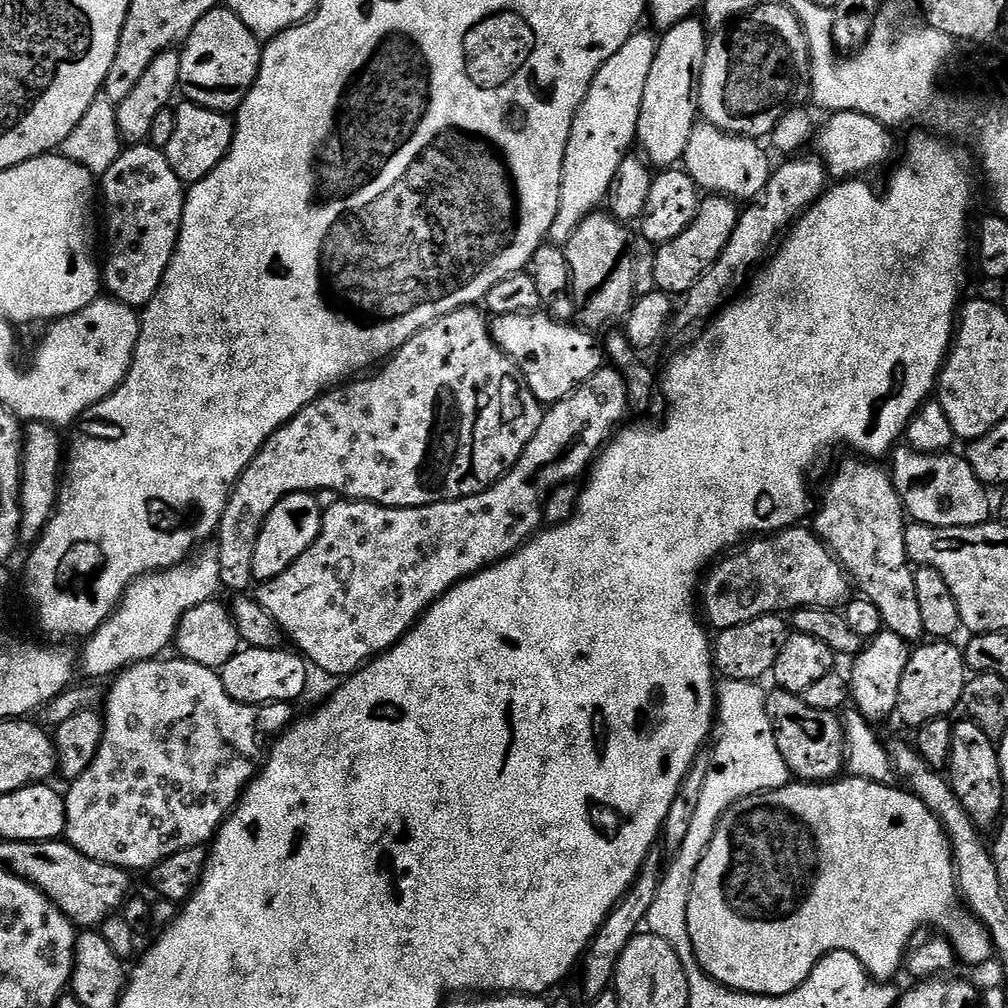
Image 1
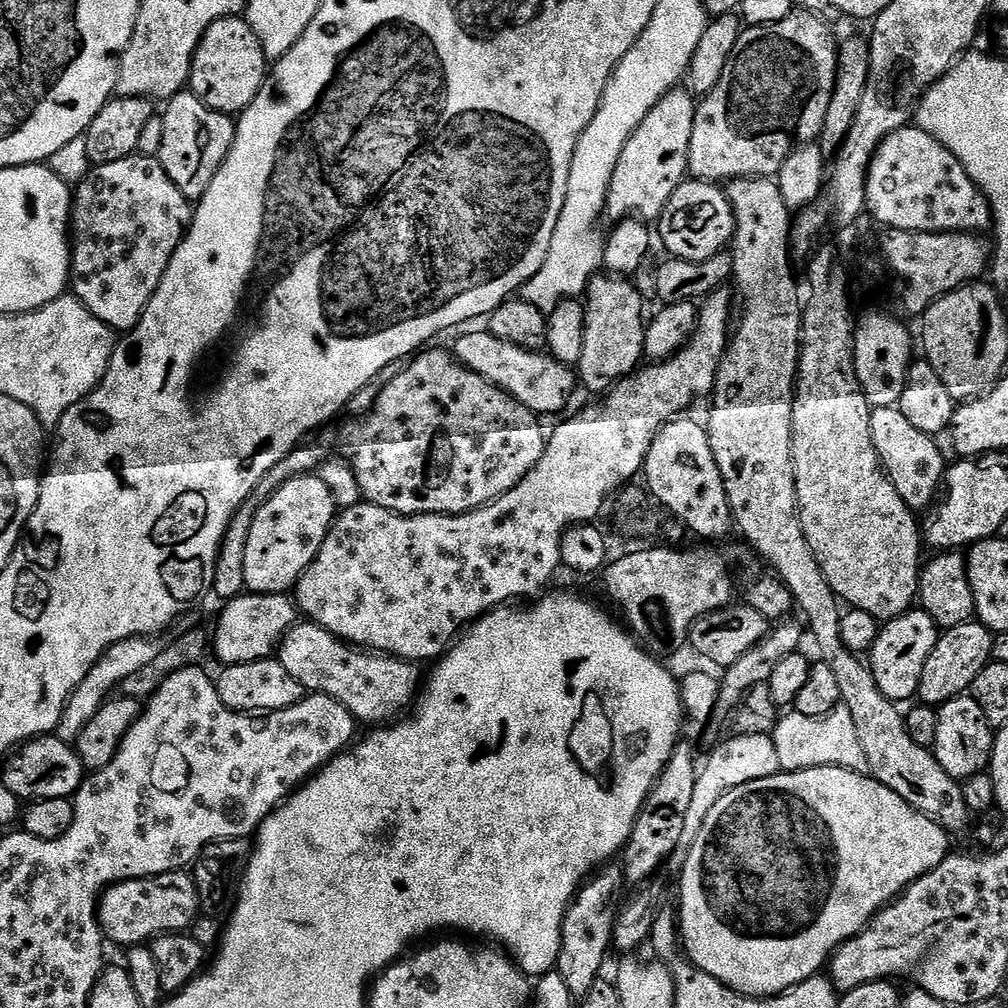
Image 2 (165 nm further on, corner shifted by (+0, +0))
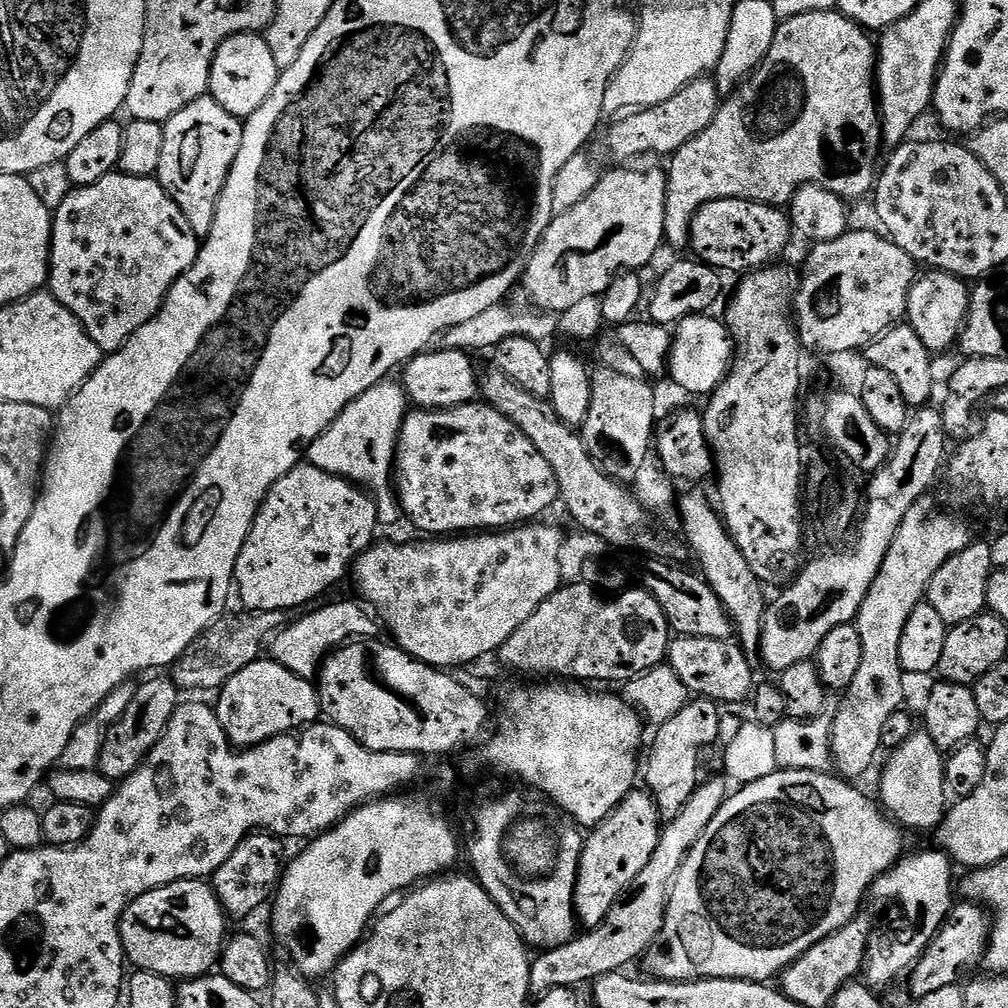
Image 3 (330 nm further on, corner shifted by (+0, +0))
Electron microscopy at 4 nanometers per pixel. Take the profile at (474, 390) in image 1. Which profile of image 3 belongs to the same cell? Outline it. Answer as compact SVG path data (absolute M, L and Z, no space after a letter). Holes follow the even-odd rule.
M473 402L471 404L462 404L457 408L416 408L409 411L402 422L400 431L400 442L396 445L396 462L394 465L394 483L396 485L396 494L400 498L401 513L416 528L421 528L421 533L431 534L436 538L444 538L449 534L476 534L481 530L507 530L513 526L527 524L535 521L548 507L554 505L560 499L558 490L558 478L554 478L554 470L550 470L550 462L538 454L538 446L514 426L506 414L500 414L498 410L490 407L483 402Z

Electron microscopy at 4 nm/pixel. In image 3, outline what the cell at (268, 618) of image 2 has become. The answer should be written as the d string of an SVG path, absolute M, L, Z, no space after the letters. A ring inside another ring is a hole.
M340 600L337 604L321 603L316 606L321 606L321 608L313 607L308 610L313 610L313 612L305 611L300 614L305 614L305 616L298 617L293 624L292 621L285 623L284 627L270 641L271 659L275 660L277 664L286 666L286 670L298 674L298 678L315 681L320 665L328 657L328 653L334 651L335 648L340 648L343 644L355 642L361 638L372 638L377 635L377 617L363 603L353 600Z

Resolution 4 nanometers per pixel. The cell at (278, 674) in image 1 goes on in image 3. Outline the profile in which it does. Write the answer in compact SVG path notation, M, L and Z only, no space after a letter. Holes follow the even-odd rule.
M261 658L246 666L246 670L238 670L234 678L230 678L219 688L217 696L220 697L214 700L216 717L218 722L222 722L222 730L226 730L226 736L231 741L232 747L237 750L252 748L275 736L291 734L308 727L309 724L317 723L322 716L317 685L313 681L298 678L298 674L286 670L286 666L277 664L271 658Z

